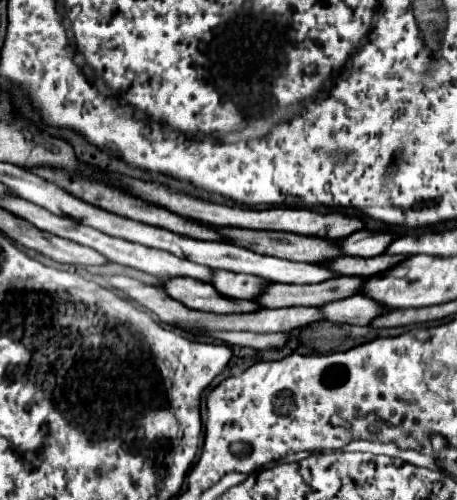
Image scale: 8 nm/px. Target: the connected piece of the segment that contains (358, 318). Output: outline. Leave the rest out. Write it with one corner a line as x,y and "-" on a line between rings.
357,294
349,298
341,298
337,302
327,302
325,306
319,306
319,310
323,318
329,322
359,324
359,326
367,326
373,316
379,316
385,312
385,310
379,310
375,302
367,302
367,298
359,298

